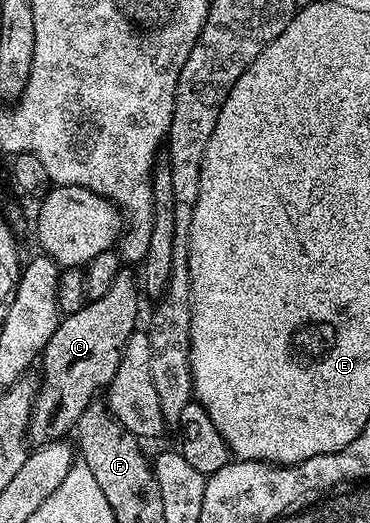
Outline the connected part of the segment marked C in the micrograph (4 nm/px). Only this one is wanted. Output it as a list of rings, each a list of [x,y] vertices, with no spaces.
[[[120,270],[115,279],[115,285],[101,298],[87,300],[77,314],[63,316],[59,321],[57,330],[53,330],[53,338],[43,347],[41,365],[43,364],[43,377],[39,380],[39,389],[34,389],[31,417],[27,422],[26,439],[32,445],[42,446],[62,441],[67,431],[74,429],[79,423],[81,414],[92,407],[95,391],[106,389],[108,382],[117,374],[119,359],[123,353],[125,342],[132,332],[136,331],[135,319],[139,316],[140,289],[137,280],[127,270]]]

